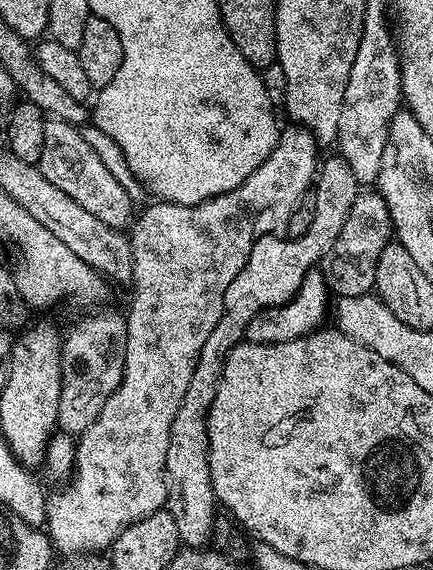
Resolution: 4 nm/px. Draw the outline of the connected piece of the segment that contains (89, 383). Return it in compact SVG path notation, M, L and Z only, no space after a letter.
M94 309L86 315L70 332L65 332L62 340L62 388L60 389L60 409L58 427L68 434L78 437L100 417L104 401L112 397L120 385L126 360L126 317L120 310L106 311Z

